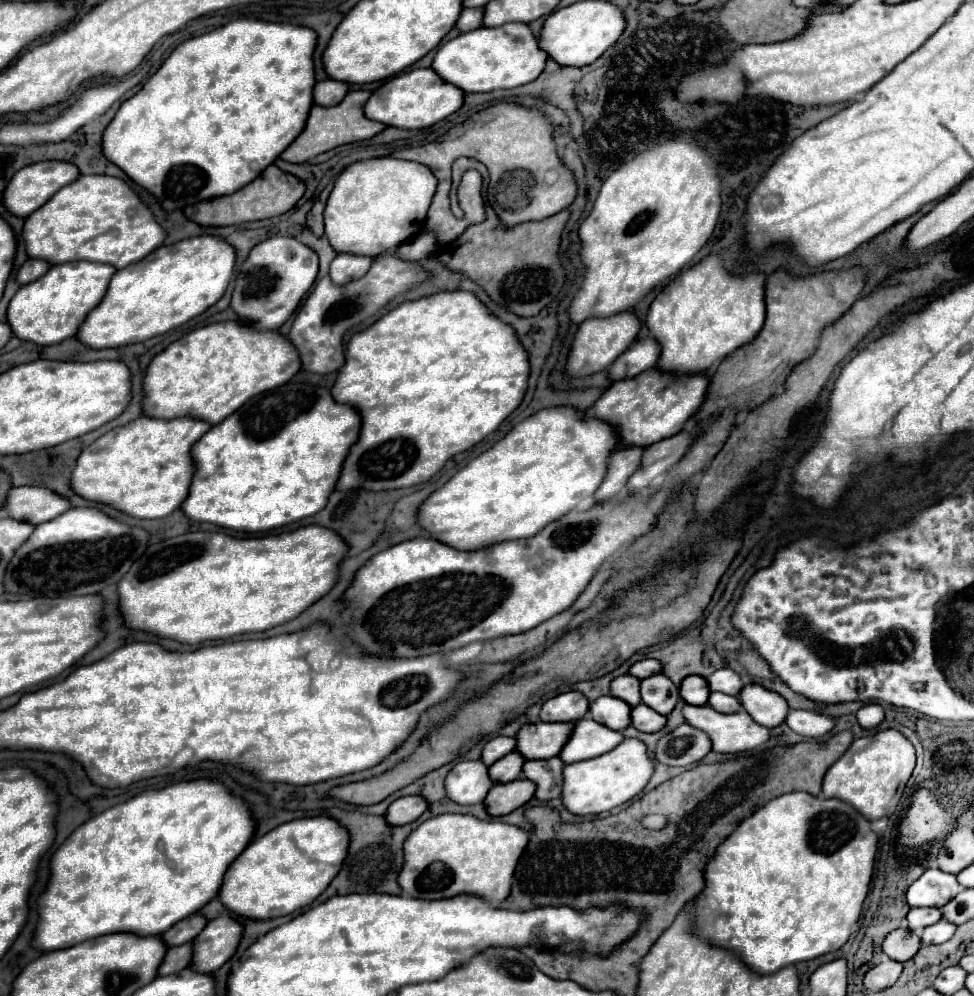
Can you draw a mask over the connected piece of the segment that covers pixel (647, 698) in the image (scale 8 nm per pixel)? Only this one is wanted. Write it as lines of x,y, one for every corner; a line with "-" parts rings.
656,674
642,680
642,702
668,716
678,702
678,688
664,676

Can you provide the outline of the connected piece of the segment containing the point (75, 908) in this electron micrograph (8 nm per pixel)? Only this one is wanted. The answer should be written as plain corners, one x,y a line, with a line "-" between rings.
200,778
200,780
190,780
190,782
178,782
178,784
170,784
162,790
150,790
144,792
140,796
130,798
124,804
118,804
98,816
94,816
92,820
84,822
52,856
50,860
50,868
52,868
52,876
48,882
46,892
38,898
38,906
40,906
40,924
36,928
36,938
34,938
34,946
40,950
60,950
60,948
70,948
74,944
80,944
84,940
102,936
102,934
112,934
112,932
134,932
140,936
156,936
156,934
164,934
168,928
172,928
172,924
188,918
190,914
198,912
200,908
204,908
212,898
218,896
220,886
224,884
224,876
226,870
230,868
230,864
244,852
244,848
252,842
252,838
256,836
256,828
258,822
248,806
248,802
242,796
232,794
222,782
218,780
210,780
210,778

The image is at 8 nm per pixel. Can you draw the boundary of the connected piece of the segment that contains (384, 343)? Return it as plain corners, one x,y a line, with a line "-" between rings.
446,290
400,304
370,328
356,332
348,342
346,362
332,396
360,412
362,432
344,462
336,488
356,490
364,486
380,492
430,480
452,456
476,446
520,406
528,390
528,378
530,360
516,330
488,312
476,294

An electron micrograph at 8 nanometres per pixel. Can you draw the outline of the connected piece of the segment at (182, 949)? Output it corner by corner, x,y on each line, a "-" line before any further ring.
182,944
182,946
176,946
176,948
168,948
166,952
166,958
158,970
158,976
166,976
166,974
172,974
172,972
180,972
182,968
186,968
192,960
192,944

